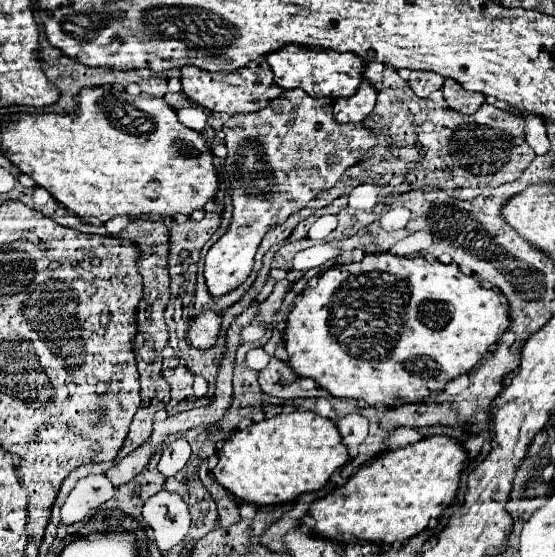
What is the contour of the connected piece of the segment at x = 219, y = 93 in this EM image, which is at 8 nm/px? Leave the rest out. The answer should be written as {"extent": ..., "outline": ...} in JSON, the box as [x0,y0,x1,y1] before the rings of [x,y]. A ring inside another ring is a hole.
{"extent":[181,63,283,115],"outline":[[[259,63],[257,67],[241,67],[231,73],[223,73],[223,71],[213,73],[213,71],[203,71],[195,65],[187,65],[181,69],[181,83],[183,83],[185,95],[191,101],[195,101],[201,107],[207,107],[209,111],[219,111],[219,113],[229,113],[229,115],[259,111],[267,105],[267,101],[283,93],[283,89],[275,85],[267,63],[265,65]]]}

